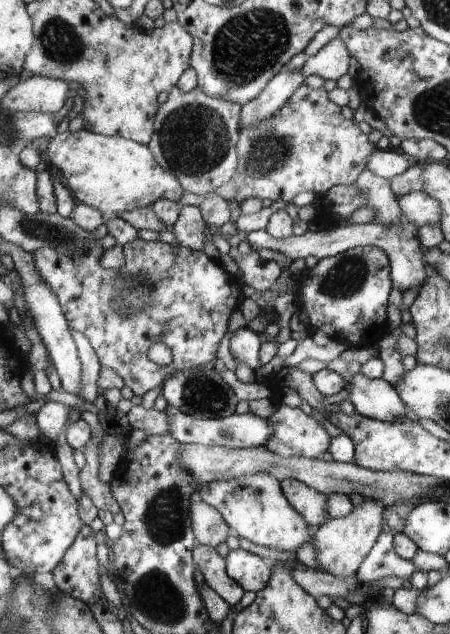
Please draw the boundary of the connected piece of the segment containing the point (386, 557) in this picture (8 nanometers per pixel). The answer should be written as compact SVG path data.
M384 530L373 550L358 568L357 576L361 584L366 587L374 589L375 582L379 582L379 578L385 578L385 576L389 578L396 576L406 580L411 578L411 574L416 571L413 561L399 558L394 548L394 534L394 532Z

